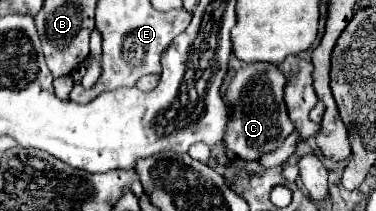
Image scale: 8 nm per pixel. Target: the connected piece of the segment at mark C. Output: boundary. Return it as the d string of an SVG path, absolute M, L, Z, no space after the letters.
M230 56L230 68L222 82L222 98L226 100L226 106L230 112L224 142L226 142L228 150L238 154L238 158L256 160L264 152L274 150L278 146L278 142L282 142L294 130L294 126L288 118L288 112L286 112L284 96L282 96L284 86L286 86L286 76L280 72L280 68L276 64L242 64L242 60L238 60L236 56Z

